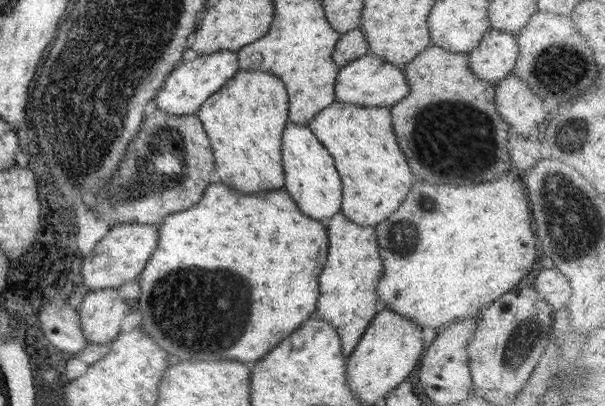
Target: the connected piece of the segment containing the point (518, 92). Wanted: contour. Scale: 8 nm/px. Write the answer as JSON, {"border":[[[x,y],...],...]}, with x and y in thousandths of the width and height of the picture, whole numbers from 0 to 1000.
{"border":[[[843,182],[818,207],[820,273],[858,335],[873,340],[879,320],[906,286],[902,251],[879,227],[876,209]]]}

